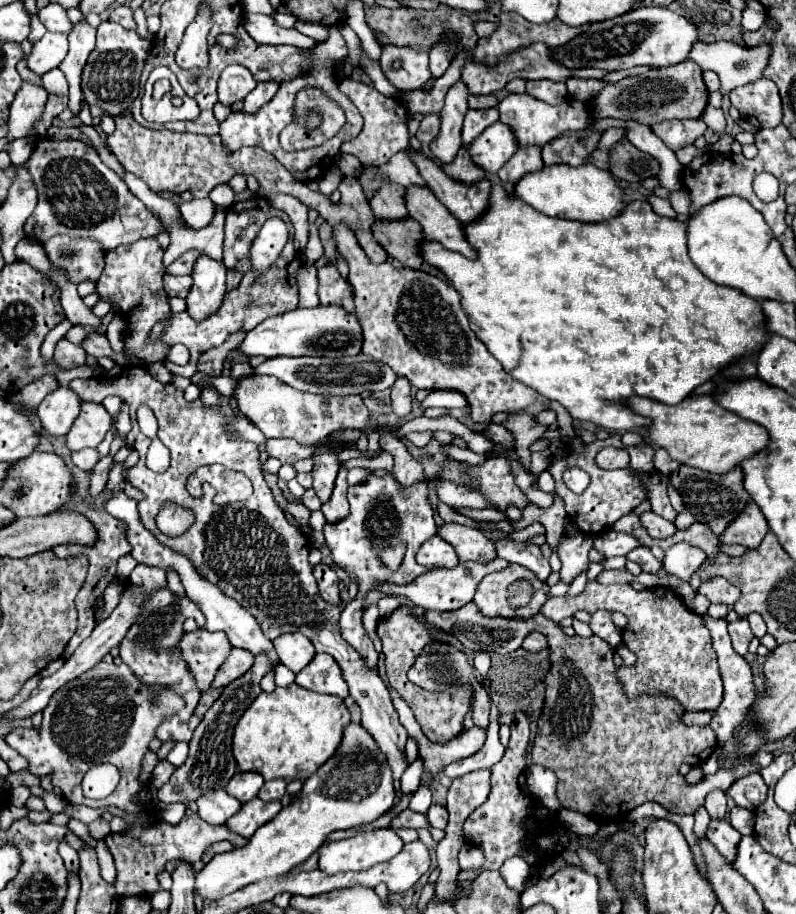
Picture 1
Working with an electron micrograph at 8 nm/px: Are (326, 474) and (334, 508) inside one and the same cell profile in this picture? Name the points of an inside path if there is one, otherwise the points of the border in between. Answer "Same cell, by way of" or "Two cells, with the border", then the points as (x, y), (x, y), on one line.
Two cells, with the border (323, 503), (326, 503), (330, 499), (333, 487), (335, 486), (335, 481), (338, 472), (340, 471), (341, 467)

